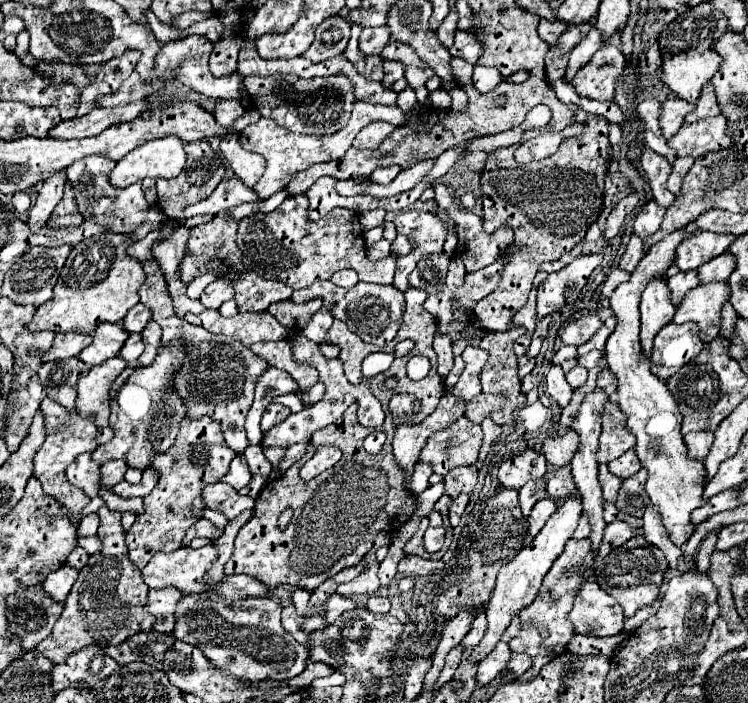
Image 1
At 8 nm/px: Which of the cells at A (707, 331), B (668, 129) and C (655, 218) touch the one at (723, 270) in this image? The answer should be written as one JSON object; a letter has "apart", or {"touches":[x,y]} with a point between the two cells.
{"A":{"touches":[712,281]},"B":"apart","C":"apart"}

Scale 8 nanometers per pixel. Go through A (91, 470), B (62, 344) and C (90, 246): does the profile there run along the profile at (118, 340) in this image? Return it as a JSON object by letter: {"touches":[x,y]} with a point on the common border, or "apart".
{"A":"apart","B":{"touches":[86,346]},"C":{"touches":[104,322]}}

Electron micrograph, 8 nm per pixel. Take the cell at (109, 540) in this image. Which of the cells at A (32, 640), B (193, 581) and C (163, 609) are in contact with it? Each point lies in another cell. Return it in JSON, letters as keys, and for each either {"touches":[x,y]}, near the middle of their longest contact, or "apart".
{"A":{"touches":[52,628]},"B":{"touches":[143,580]},"C":{"touches":[149,611]}}

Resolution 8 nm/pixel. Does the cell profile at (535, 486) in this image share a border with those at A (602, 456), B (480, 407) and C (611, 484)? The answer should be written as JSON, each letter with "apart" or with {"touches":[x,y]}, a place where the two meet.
{"A":"apart","B":"apart","C":"apart"}

